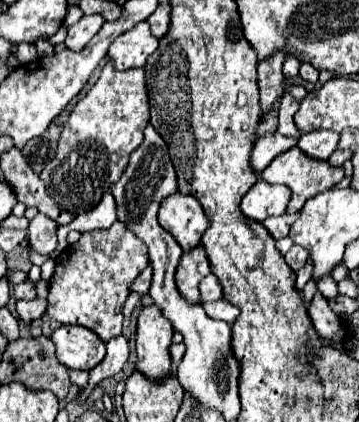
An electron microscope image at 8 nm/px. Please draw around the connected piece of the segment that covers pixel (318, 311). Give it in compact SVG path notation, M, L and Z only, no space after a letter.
M320 293L314 295L314 299L308 305L308 315L312 319L312 325L316 329L316 333L320 337L332 337L340 327L342 327L342 319L330 309L328 299L322 297Z

